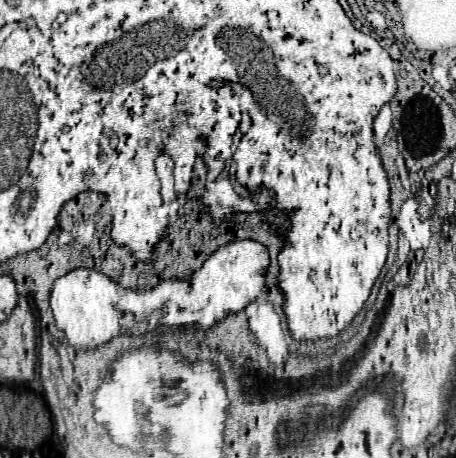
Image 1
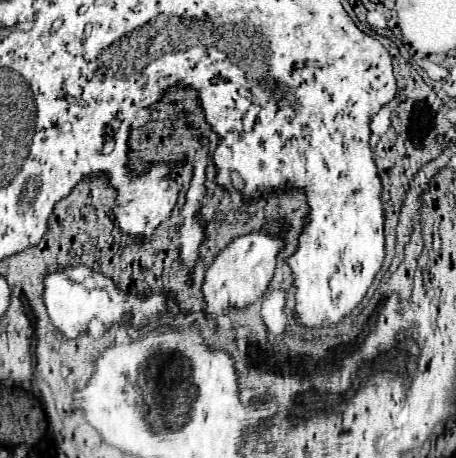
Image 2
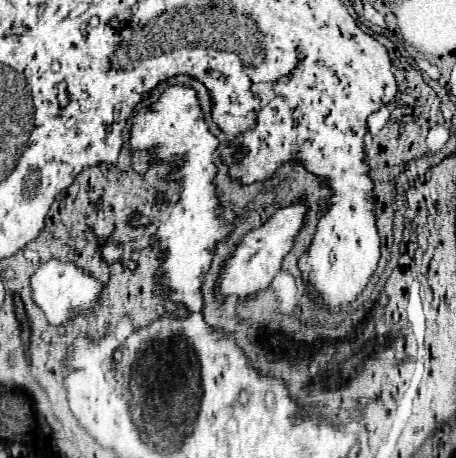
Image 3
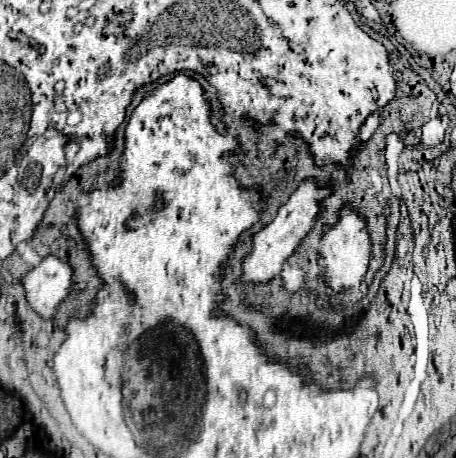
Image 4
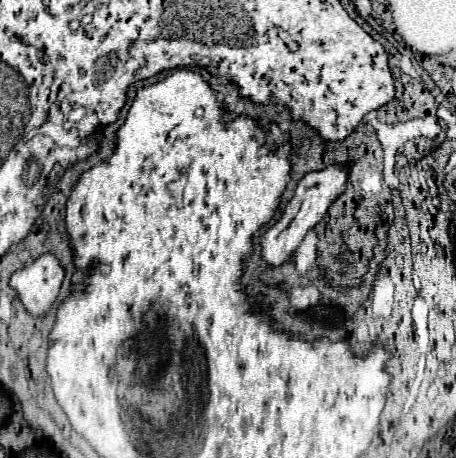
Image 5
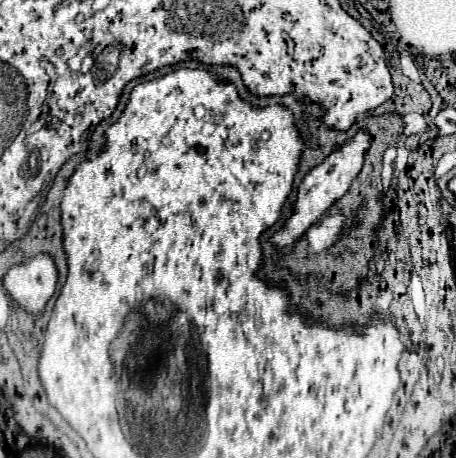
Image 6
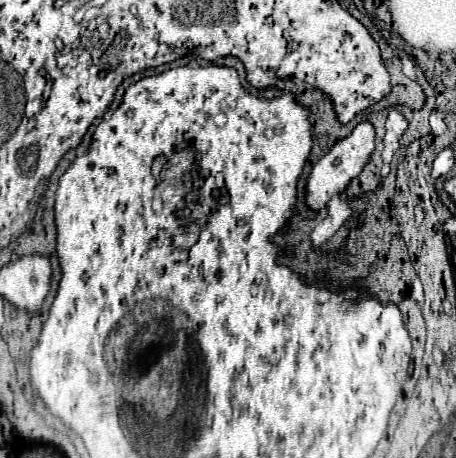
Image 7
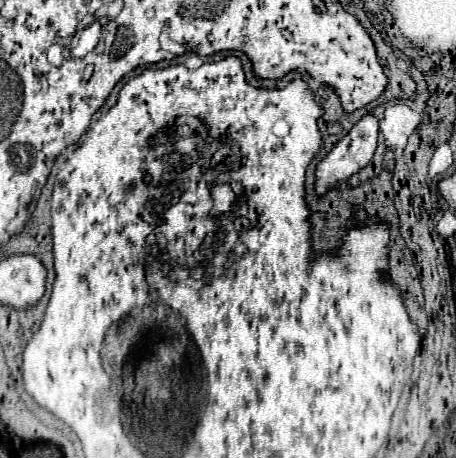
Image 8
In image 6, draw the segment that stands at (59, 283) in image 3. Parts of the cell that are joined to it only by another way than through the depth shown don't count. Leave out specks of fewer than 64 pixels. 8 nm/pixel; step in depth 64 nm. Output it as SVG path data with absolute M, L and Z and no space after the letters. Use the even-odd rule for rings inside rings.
M38 254L32 260L14 266L4 276L8 294L30 314L42 314L48 300L54 296L58 284L58 270L54 258Z

